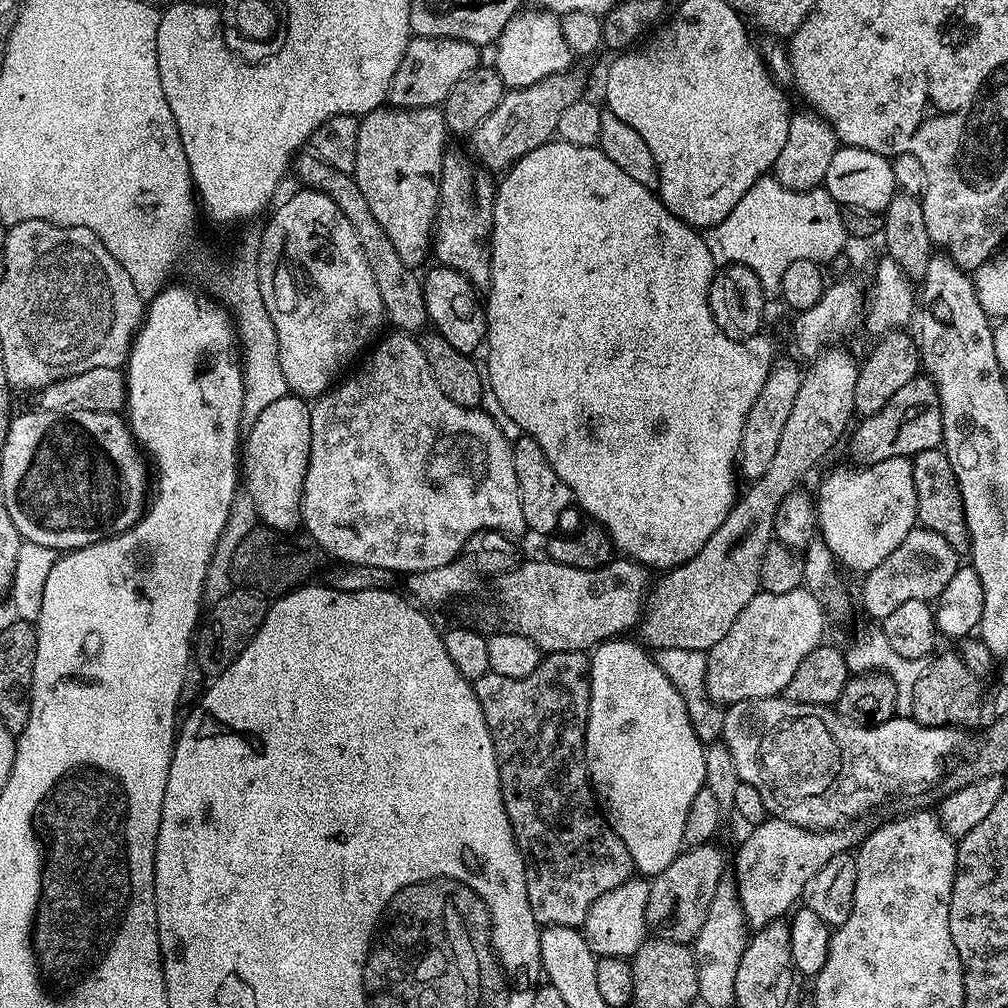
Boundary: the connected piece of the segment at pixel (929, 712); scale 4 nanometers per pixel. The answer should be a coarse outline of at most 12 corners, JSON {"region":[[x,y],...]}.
{"region":[[955,651],[925,667],[911,719],[967,730],[986,696]]}

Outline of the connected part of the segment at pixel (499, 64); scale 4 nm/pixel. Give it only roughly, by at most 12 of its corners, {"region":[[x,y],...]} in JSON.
{"region":[[513,16],[494,45],[508,90],[573,67],[560,17]]}

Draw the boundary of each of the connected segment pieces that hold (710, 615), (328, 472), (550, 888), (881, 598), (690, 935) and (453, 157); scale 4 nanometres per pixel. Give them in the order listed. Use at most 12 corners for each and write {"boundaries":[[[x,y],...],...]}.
{"boundaries":[[[836,347],[803,373],[770,470],[638,625],[649,649],[707,653],[761,591],[778,506],[857,415]],[[385,335],[311,405],[300,514],[411,574],[525,535],[510,441]],[[589,657],[474,682],[537,925],[632,859],[584,761]],[[917,526],[863,577],[860,604],[882,622],[902,602],[935,601],[962,566]],[[712,842],[649,883],[651,935],[695,941],[726,876]],[[444,153],[430,252],[492,283],[489,169]]]}

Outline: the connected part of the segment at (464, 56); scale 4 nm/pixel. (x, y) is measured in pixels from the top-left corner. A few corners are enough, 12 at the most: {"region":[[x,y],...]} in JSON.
{"region":[[409,39],[390,78],[393,108],[443,105],[481,67],[475,44]]}

